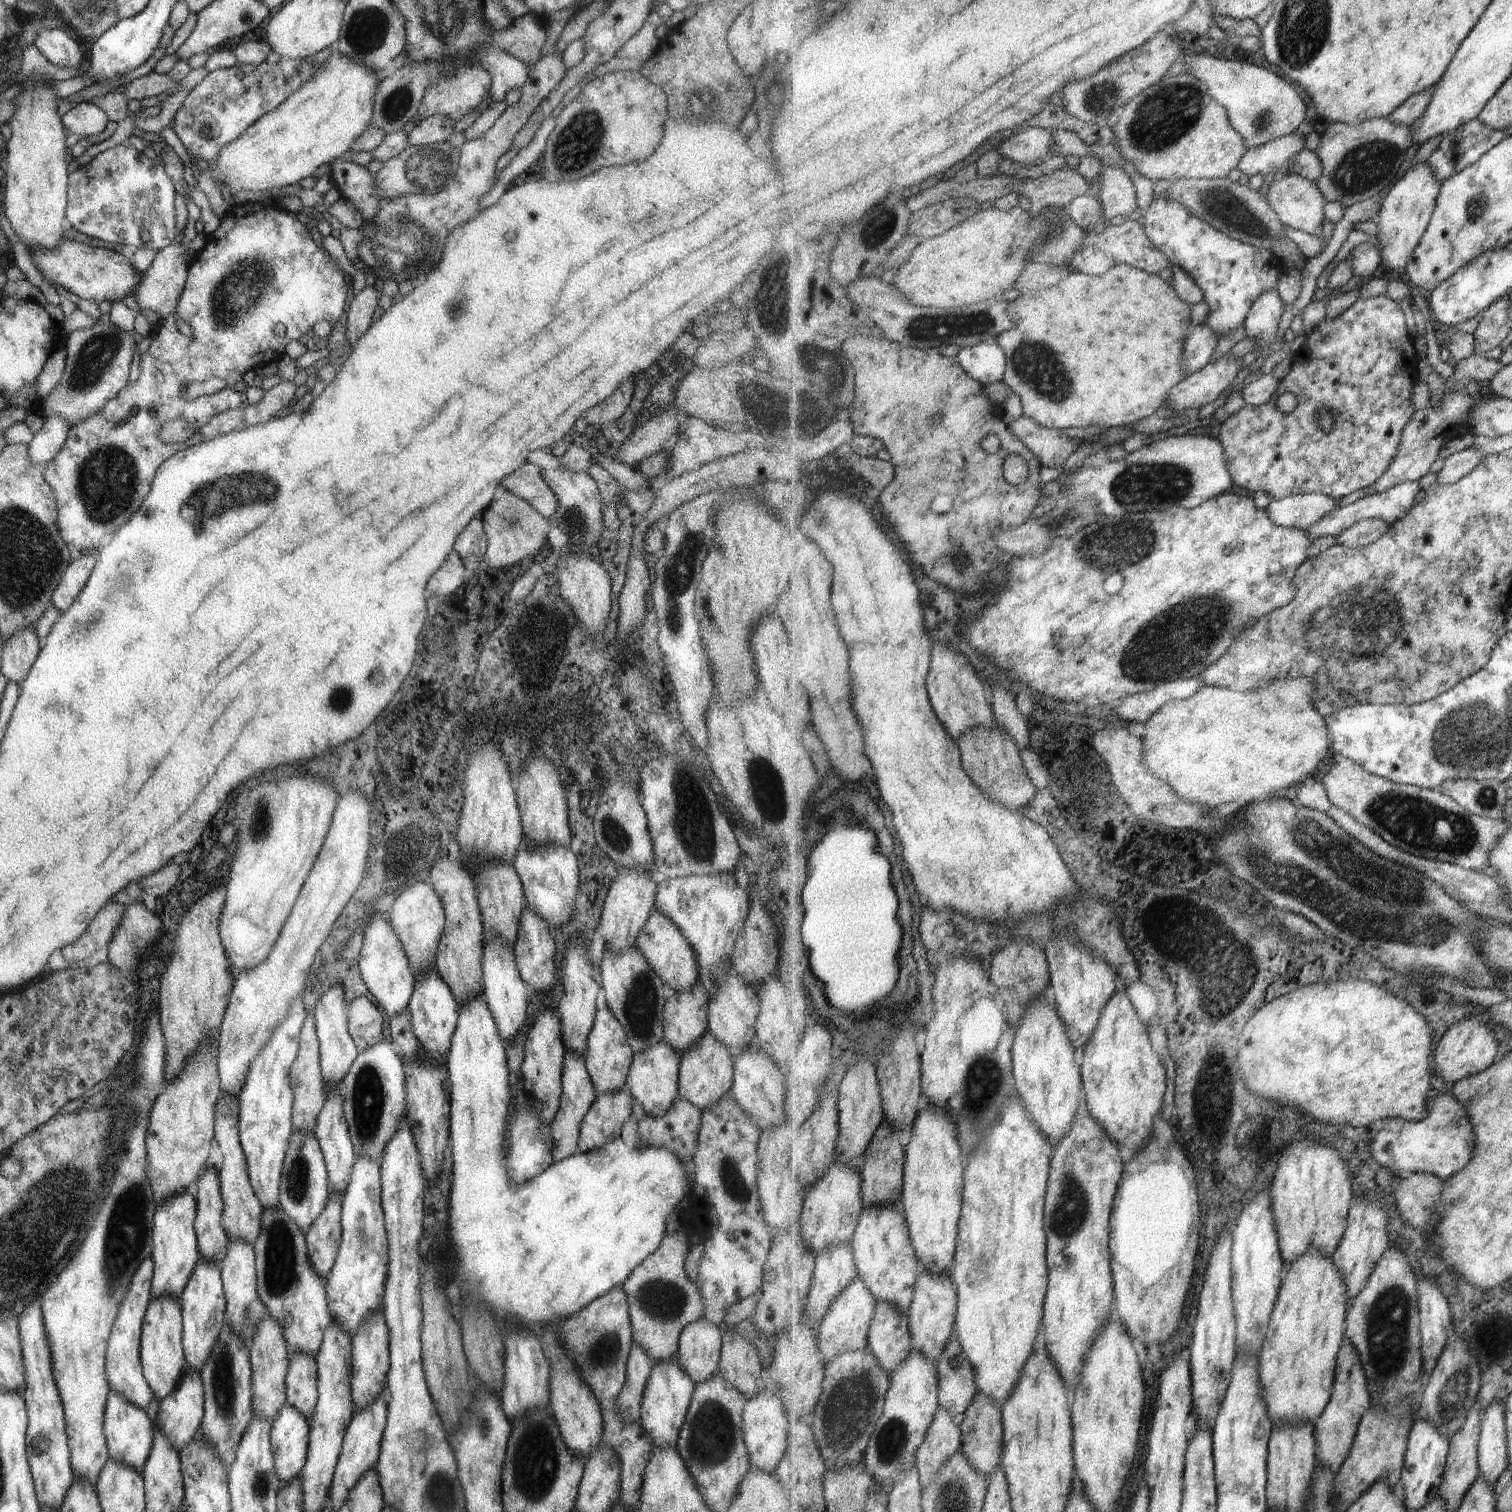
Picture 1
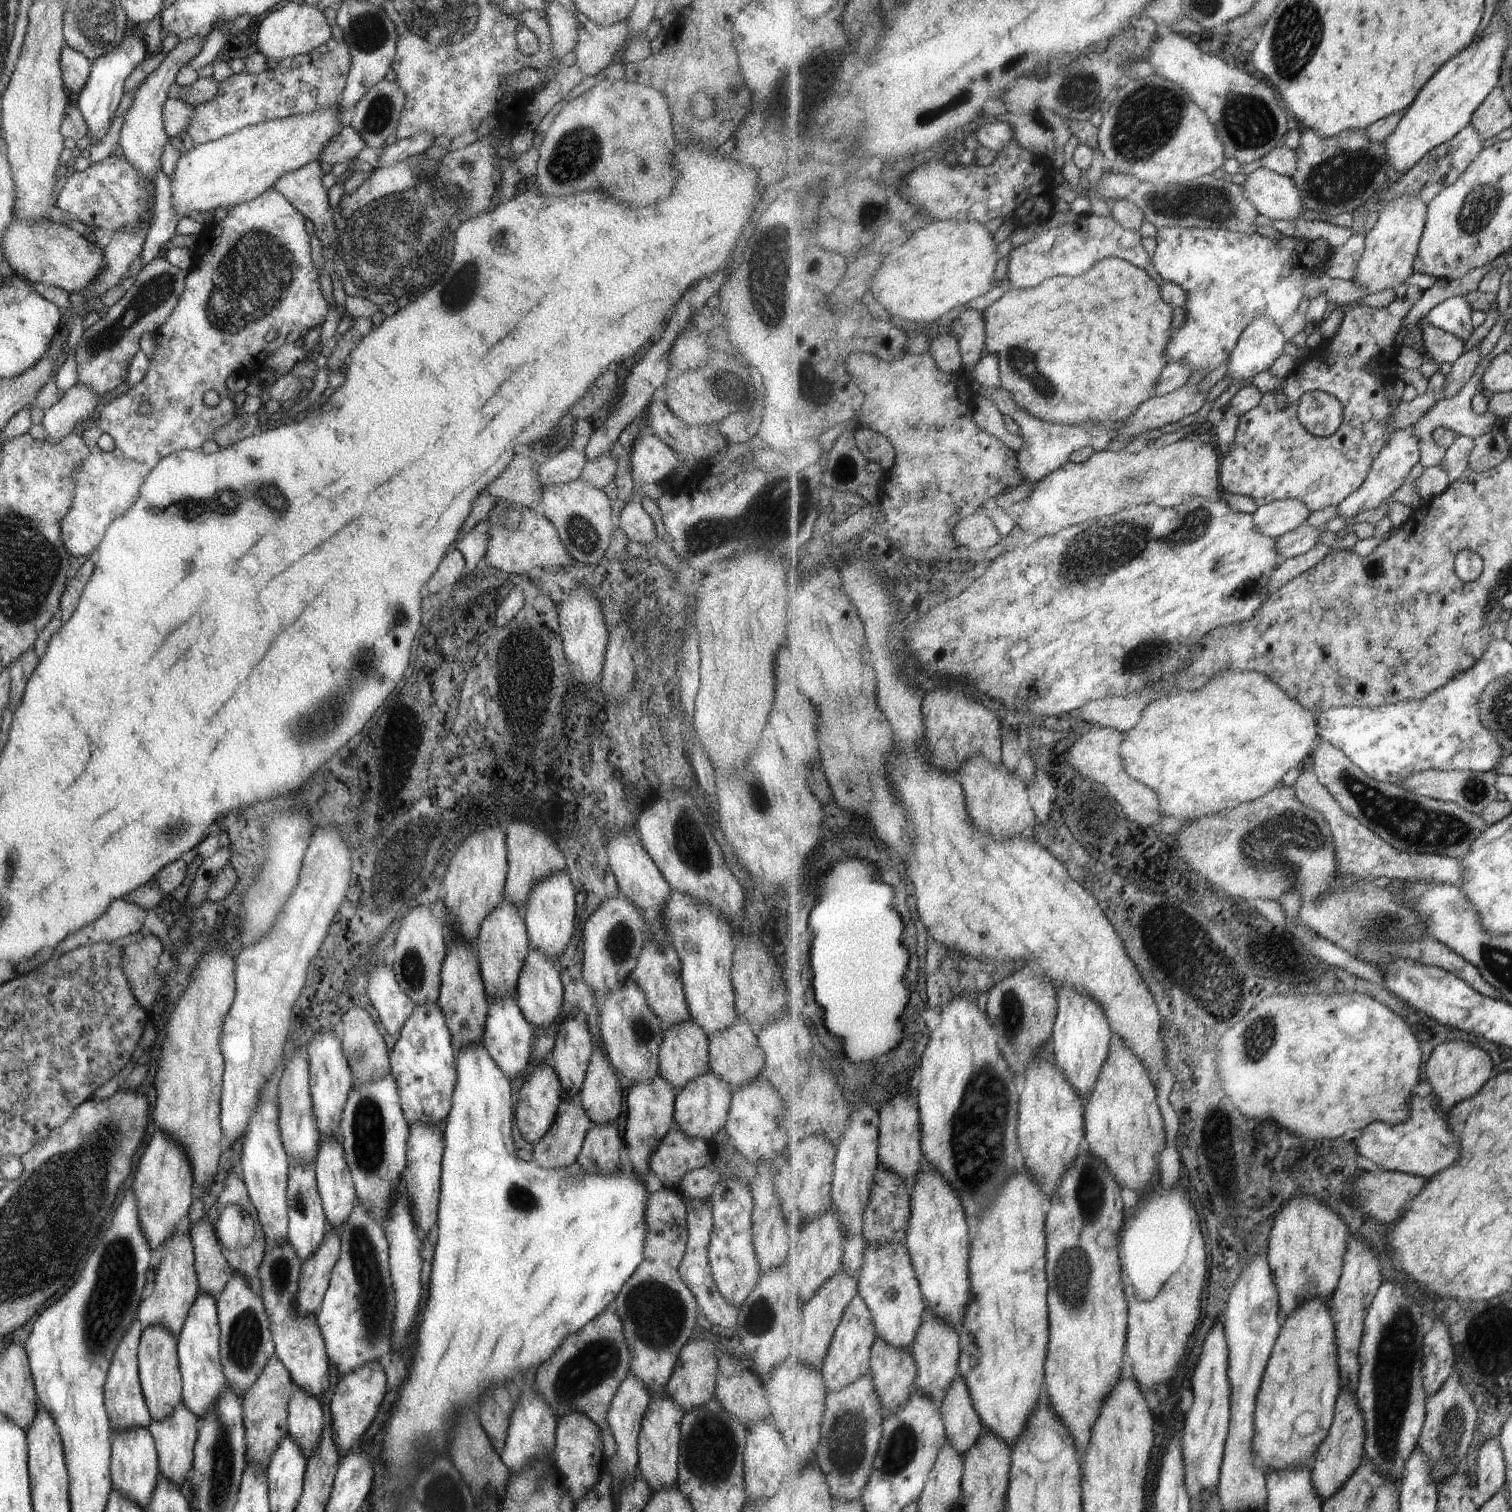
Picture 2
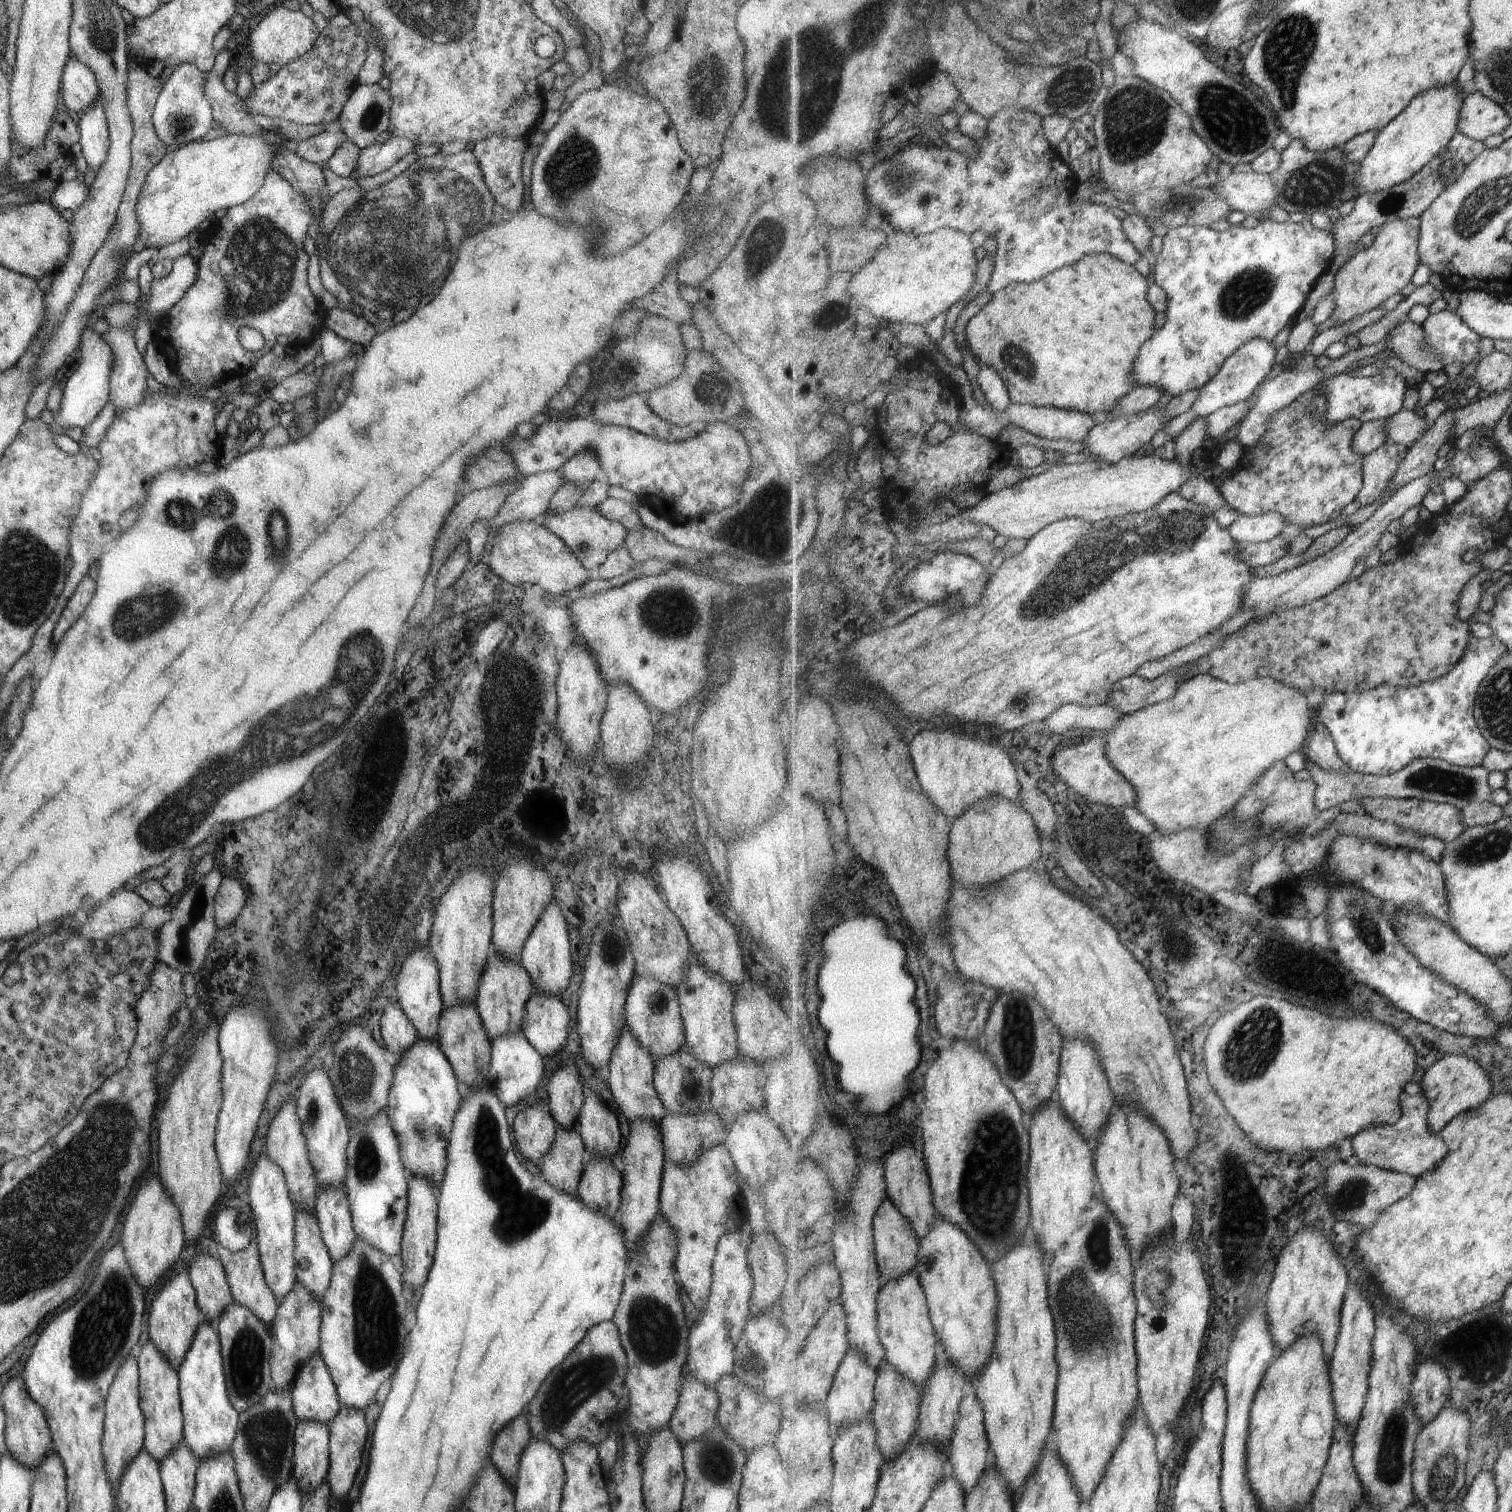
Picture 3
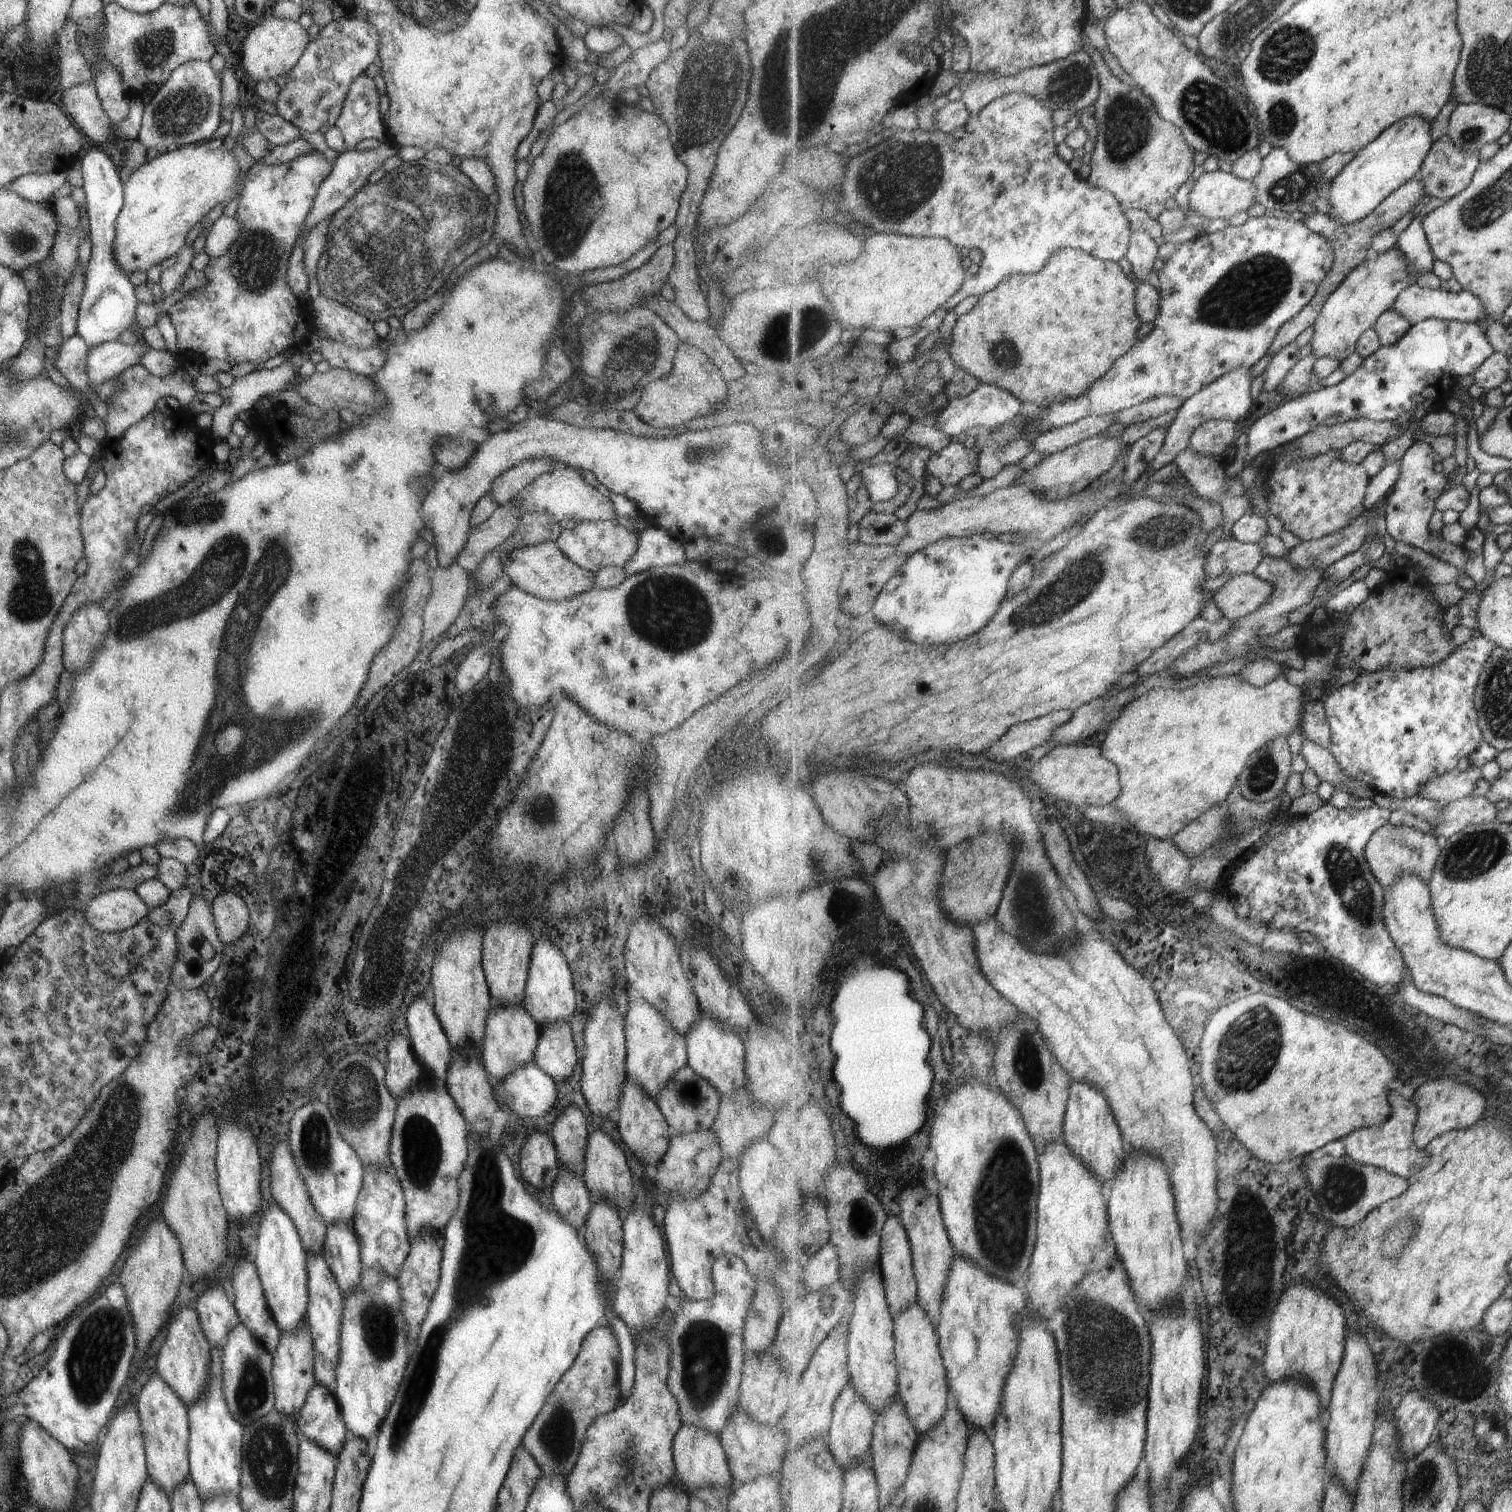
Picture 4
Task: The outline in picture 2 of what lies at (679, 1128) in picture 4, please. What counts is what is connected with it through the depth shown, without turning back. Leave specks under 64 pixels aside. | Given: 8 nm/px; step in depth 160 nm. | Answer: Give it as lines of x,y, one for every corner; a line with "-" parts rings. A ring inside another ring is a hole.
690,1018
678,1025
670,1025
662,1032
658,1046
658,1075
663,1077
672,1089
680,1089
697,1075
708,1071
708,1039
709,1036
701,1027
697,1027

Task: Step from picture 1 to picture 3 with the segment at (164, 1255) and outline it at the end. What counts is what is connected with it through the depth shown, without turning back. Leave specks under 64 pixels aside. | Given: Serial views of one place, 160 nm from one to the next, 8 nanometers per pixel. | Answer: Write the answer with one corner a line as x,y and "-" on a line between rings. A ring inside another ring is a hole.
181,1270
169,1282
161,1286
155,1300
151,1302
147,1318
148,1337
157,1351
167,1359
171,1368
177,1372
184,1354
192,1343
196,1328
203,1322
202,1312
196,1303
193,1285
189,1282
188,1272

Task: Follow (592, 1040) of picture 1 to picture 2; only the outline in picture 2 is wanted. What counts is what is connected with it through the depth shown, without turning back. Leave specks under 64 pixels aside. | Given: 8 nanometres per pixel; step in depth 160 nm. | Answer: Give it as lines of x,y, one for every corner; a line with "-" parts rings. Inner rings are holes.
595,1050
595,1052
590,1054
577,1098
580,1100
580,1105
591,1122
600,1125
617,1119
619,1112
621,1112
621,1100
623,1100
621,1088
623,1088
624,1084
623,1077
612,1067
608,1057
606,1056
605,1058
601,1054
601,1050

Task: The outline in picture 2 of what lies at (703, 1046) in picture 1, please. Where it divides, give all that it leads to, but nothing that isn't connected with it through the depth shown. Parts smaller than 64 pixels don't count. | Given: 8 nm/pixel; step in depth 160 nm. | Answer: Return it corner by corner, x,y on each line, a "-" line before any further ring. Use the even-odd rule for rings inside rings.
711,1071
697,1075
693,1080
677,1089
673,1103
673,1124
689,1139
711,1139
717,1132
723,1130
731,1093
729,1085
719,1080

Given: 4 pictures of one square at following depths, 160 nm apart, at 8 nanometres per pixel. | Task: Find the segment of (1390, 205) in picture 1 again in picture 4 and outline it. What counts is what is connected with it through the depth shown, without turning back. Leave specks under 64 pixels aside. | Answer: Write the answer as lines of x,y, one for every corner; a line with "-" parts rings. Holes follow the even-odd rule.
1395,246
1378,256
1372,255
1345,277
1341,286
1325,303
1314,324
1314,335
1310,342
1311,354
1317,358
1327,356
1343,362
1356,352
1359,339
1374,328
1384,312
1394,308
1399,295
1414,283
1403,255
1402,249

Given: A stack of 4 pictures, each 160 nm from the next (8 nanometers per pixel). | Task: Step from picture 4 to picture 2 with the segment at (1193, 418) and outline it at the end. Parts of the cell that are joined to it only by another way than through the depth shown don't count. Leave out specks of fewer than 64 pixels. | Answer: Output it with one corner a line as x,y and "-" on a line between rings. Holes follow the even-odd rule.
1271,315
1258,317
1243,332
1234,348
1225,375
1252,381
1255,374
1269,370
1285,354
1287,339

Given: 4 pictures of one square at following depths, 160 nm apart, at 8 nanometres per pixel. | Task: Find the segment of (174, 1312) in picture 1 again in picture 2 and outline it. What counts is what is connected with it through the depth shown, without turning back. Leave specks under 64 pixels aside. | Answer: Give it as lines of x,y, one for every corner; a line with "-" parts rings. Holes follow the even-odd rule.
149,1325
142,1329
137,1349
138,1379
149,1416
153,1421
166,1419
181,1400
182,1380
178,1369
176,1338
166,1328

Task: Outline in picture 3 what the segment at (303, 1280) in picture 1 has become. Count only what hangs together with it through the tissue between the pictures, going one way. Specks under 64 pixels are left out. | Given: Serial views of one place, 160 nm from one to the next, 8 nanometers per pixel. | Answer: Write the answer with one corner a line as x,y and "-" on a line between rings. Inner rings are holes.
319,1354
302,1364
294,1376
290,1397
297,1421
312,1421
327,1426
340,1404
336,1388

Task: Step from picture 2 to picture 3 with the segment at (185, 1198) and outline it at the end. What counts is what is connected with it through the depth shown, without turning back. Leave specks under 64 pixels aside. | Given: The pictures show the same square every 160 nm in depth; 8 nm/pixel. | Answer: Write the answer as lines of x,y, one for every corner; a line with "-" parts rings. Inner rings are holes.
155,1176
147,1178
147,1182
137,1188
127,1208
121,1232
121,1246
131,1269
132,1278
142,1289
145,1288
145,1292
171,1268
185,1247
179,1211

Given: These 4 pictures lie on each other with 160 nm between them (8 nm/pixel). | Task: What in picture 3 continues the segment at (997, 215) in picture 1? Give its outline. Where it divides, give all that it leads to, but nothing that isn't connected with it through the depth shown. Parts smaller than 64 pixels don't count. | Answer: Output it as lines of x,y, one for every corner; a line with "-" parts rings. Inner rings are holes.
941,228
938,231
925,233
921,236
917,236
917,234
903,234
903,232
893,234
893,232
895,232
895,230
889,229
889,240
886,240
885,244
875,253
875,256
860,271
853,275
848,284
847,294
855,301
858,309
863,312
870,312
877,318
884,318
889,324
905,323
923,327
929,320
933,320
933,318
937,318
939,314
947,312
953,304
961,302
961,300
967,296
967,292
973,288
975,284
975,272
977,272
977,264
979,264
979,261
975,258
975,246
973,246
973,242
971,242
971,238
969,238
968,234
955,231
952,228

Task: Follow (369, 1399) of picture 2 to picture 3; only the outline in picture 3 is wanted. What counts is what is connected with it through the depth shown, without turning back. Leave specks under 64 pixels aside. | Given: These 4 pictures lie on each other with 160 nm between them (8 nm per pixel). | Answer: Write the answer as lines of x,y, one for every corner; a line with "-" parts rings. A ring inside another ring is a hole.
340,1405
337,1414
327,1424
328,1427
328,1461
329,1468
325,1481
330,1488
329,1502
335,1503
340,1499
346,1501
347,1492
355,1480
355,1474
361,1464
361,1452
364,1451
365,1438
367,1438
367,1426
365,1425
365,1410
356,1411
352,1408

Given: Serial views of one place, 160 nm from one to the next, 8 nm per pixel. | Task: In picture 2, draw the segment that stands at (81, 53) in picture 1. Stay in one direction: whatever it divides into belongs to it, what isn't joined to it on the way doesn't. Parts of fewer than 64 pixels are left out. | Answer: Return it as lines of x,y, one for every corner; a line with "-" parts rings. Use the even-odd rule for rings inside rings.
67,46
62,48
59,57
59,64
62,74
62,81
71,99
79,94
85,86
85,81
90,73
90,60

